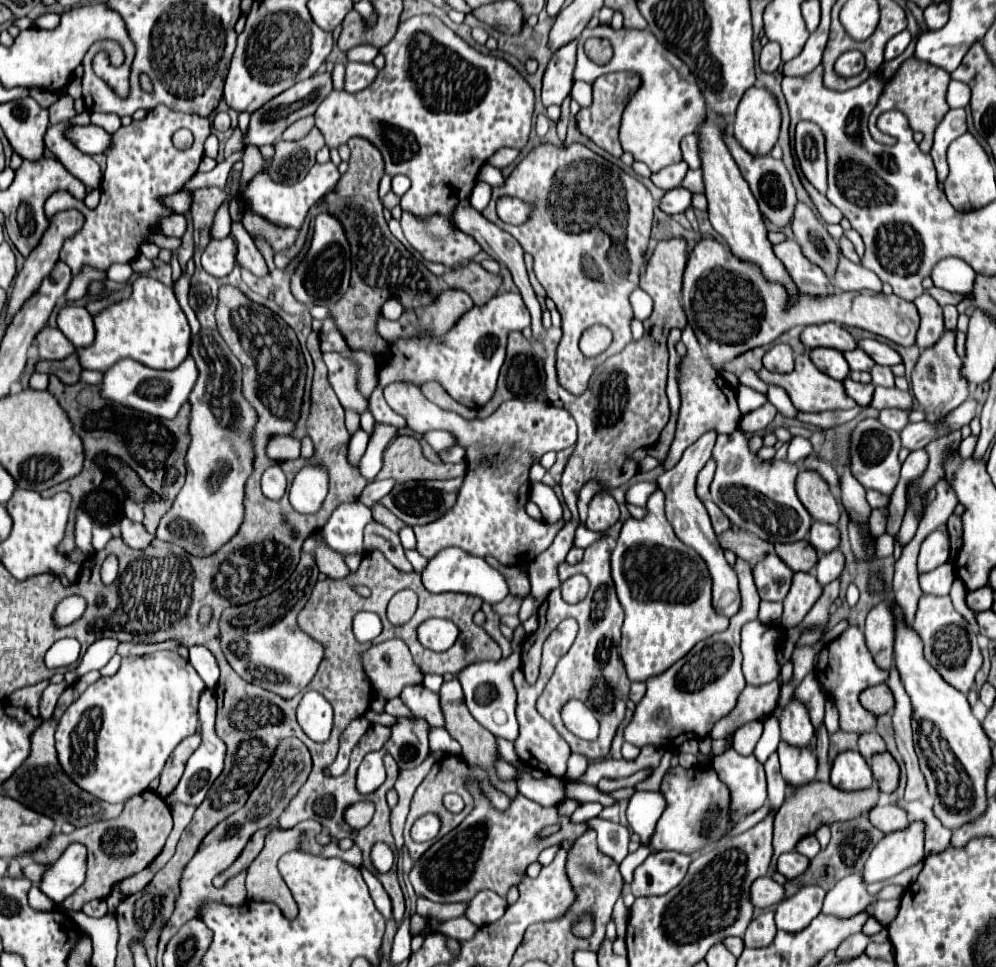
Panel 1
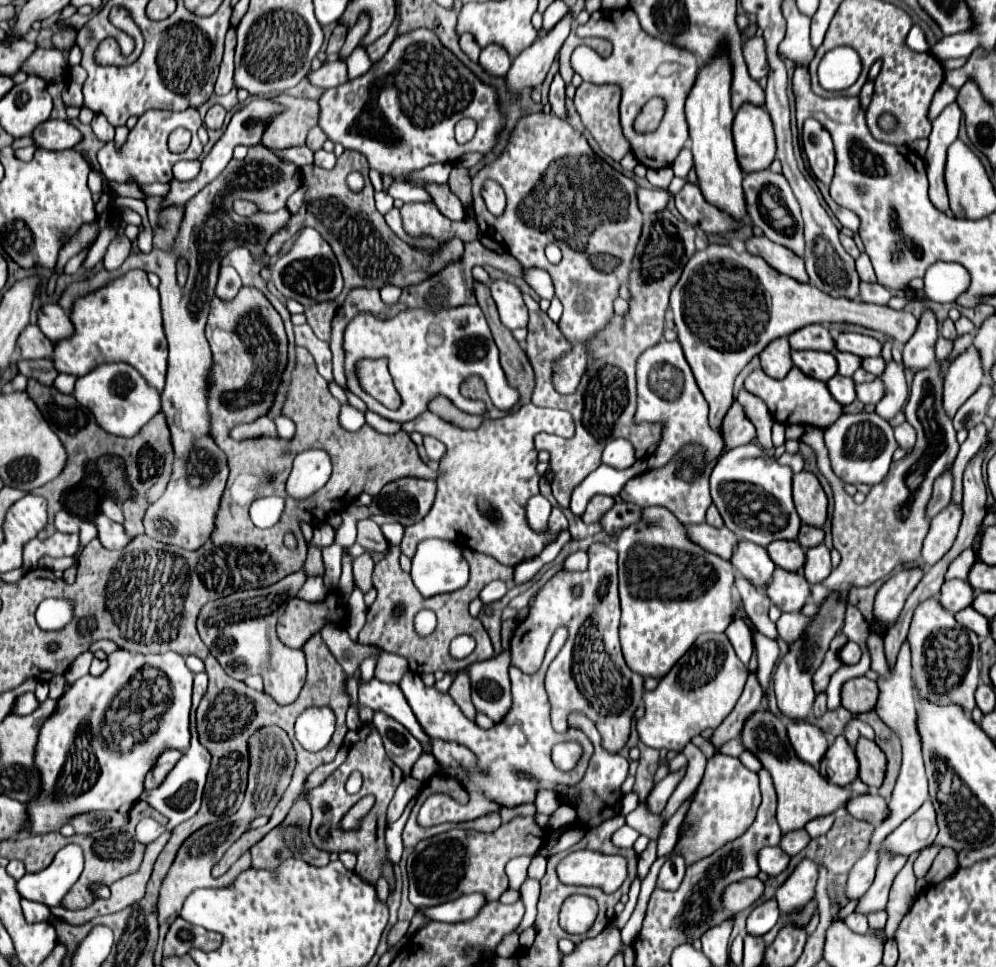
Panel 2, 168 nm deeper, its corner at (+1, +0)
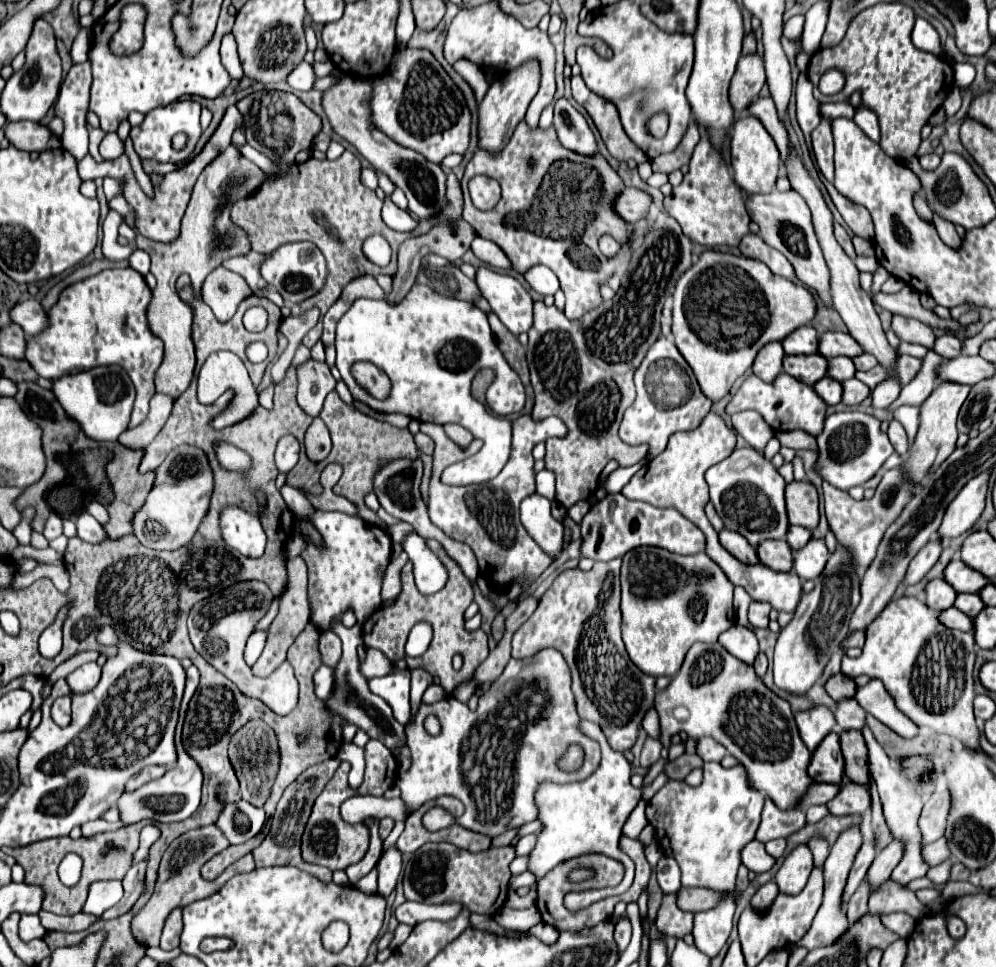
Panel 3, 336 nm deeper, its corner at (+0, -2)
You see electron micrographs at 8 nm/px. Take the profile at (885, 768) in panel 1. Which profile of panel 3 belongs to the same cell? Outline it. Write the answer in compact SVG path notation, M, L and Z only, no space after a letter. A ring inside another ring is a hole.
M857 730L841 732L841 750L845 756L845 776L855 784L869 786L871 772L869 772L869 756L863 734Z

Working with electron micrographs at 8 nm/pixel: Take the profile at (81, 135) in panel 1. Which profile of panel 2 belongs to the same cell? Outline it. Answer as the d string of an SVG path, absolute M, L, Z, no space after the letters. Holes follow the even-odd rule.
M46 120L44 124L34 128L32 140L36 148L66 150L66 148L74 148L82 140L82 134L70 122Z

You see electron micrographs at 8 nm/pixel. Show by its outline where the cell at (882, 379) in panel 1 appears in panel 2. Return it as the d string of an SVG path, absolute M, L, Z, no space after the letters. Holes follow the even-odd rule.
M876 356L876 358L864 358L862 360L862 368L866 372L872 372L874 376L880 376L882 370L884 370L884 358L880 358L880 356Z

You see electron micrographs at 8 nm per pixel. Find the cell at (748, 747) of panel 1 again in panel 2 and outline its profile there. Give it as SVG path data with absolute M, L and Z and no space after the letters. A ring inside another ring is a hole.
M734 738L734 740L726 742L726 744L722 744L722 746L718 748L718 752L720 752L720 754L726 754L726 756L740 756L744 750L742 750L740 740L738 740L738 738Z

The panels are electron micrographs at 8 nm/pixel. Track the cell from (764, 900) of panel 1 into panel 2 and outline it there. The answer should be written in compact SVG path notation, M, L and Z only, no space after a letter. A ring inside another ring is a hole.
M744 878L740 882L734 882L732 886L726 886L722 892L722 906L724 910L736 914L748 906L752 906L760 894L764 892L764 884L758 878Z

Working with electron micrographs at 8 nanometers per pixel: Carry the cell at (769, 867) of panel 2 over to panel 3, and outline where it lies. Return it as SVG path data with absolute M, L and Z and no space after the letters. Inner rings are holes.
M751 840L751 842L743 848L743 852L741 852L741 862L743 862L749 870L761 874L761 872L767 872L767 870L773 868L775 858L773 858L771 854L767 854L765 844L761 844L761 842L757 842L757 840Z

